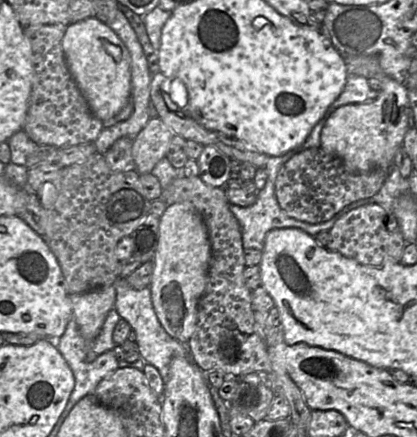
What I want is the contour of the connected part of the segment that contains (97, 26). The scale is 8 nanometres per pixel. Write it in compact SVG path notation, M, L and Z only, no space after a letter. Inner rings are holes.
M97 17L69 24L62 39L68 69L91 113L105 121L118 114L131 100L130 55L116 33Z

